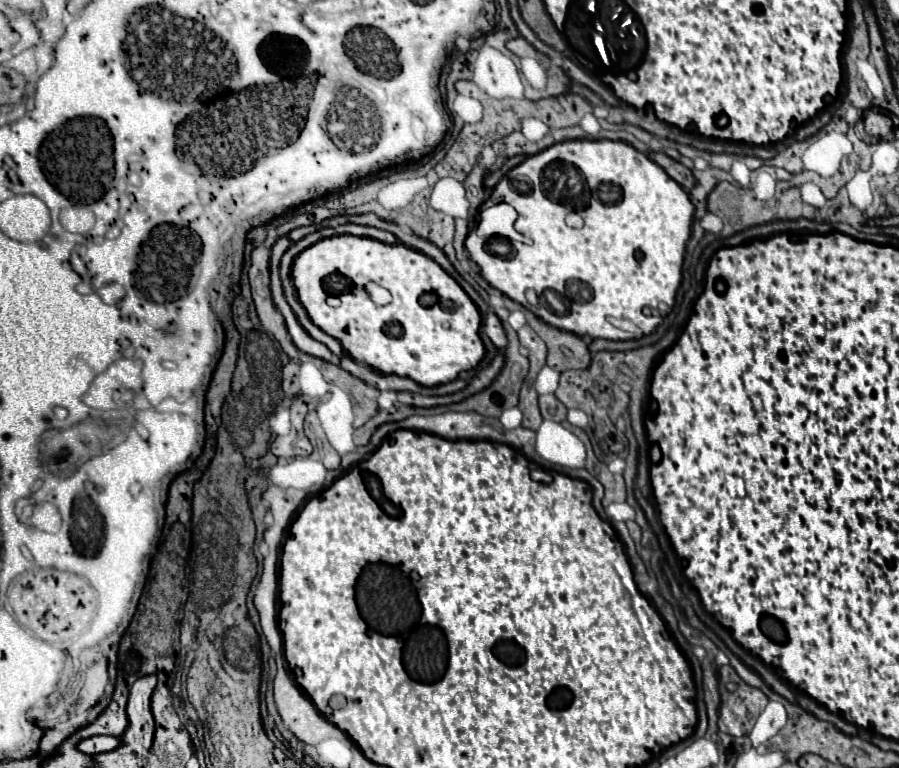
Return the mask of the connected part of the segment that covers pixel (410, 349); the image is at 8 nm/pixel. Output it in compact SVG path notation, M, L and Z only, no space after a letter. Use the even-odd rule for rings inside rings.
M332 236L306 248L292 264L292 278L302 306L308 310L312 322L326 334L340 340L342 348L360 364L368 364L382 374L396 374L412 378L422 386L440 386L458 378L460 372L472 370L484 356L480 340L480 312L470 296L448 276L432 258L404 244L382 244L372 238ZM368 282L384 286L392 294L388 306L376 306L364 290Z

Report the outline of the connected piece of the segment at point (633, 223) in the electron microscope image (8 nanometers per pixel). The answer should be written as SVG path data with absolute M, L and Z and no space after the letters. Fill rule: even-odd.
M576 140L576 142L560 142L556 146L550 146L548 150L542 150L530 158L526 158L520 166L516 166L514 170L510 170L494 188L492 196L488 202L506 202L510 204L516 212L518 212L518 220L516 220L516 230L520 234L524 234L526 238L532 240L532 244L516 244L516 254L512 256L498 256L492 252L484 250L484 240L478 238L478 234L471 230L468 238L465 240L465 246L470 252L470 258L480 266L480 274L482 278L494 286L496 290L500 290L502 294L506 294L508 298L520 302L522 306L526 306L528 310L532 310L540 320L544 320L550 326L556 326L560 330L572 332L576 336L590 336L590 338L606 338L606 340L634 340L643 336L652 334L654 328L664 320L664 316L672 310L674 300L676 300L676 292L682 284L682 262L684 262L684 252L686 252L686 242L690 240L690 230L692 230L692 218L694 218L694 206L688 198L688 194L682 190L680 184L676 184L662 166L658 166L656 162L652 162L648 156L644 156L642 152L638 152L634 146L626 144L626 142L614 142L614 140ZM576 212L582 216L584 226L582 228L570 228L566 226L564 218ZM532 288L538 296L538 306L530 306L526 302L526 290Z

